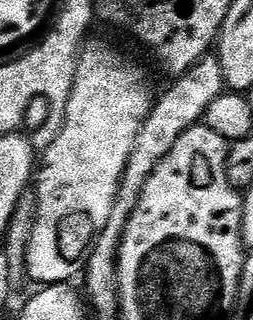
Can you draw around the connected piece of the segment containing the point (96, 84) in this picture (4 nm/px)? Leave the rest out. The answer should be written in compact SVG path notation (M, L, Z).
M85 47L81 51L76 61L76 77L70 98L66 102L64 125L51 147L43 149L42 163L34 180L36 204L26 257L26 276L29 281L37 280L40 286L67 284L83 273L92 245L106 222L110 222L110 210L114 210L120 175L126 170L130 150L134 150L134 138L138 138L138 130L142 130L152 112L153 103L152 84L134 61L127 60L112 48Z

